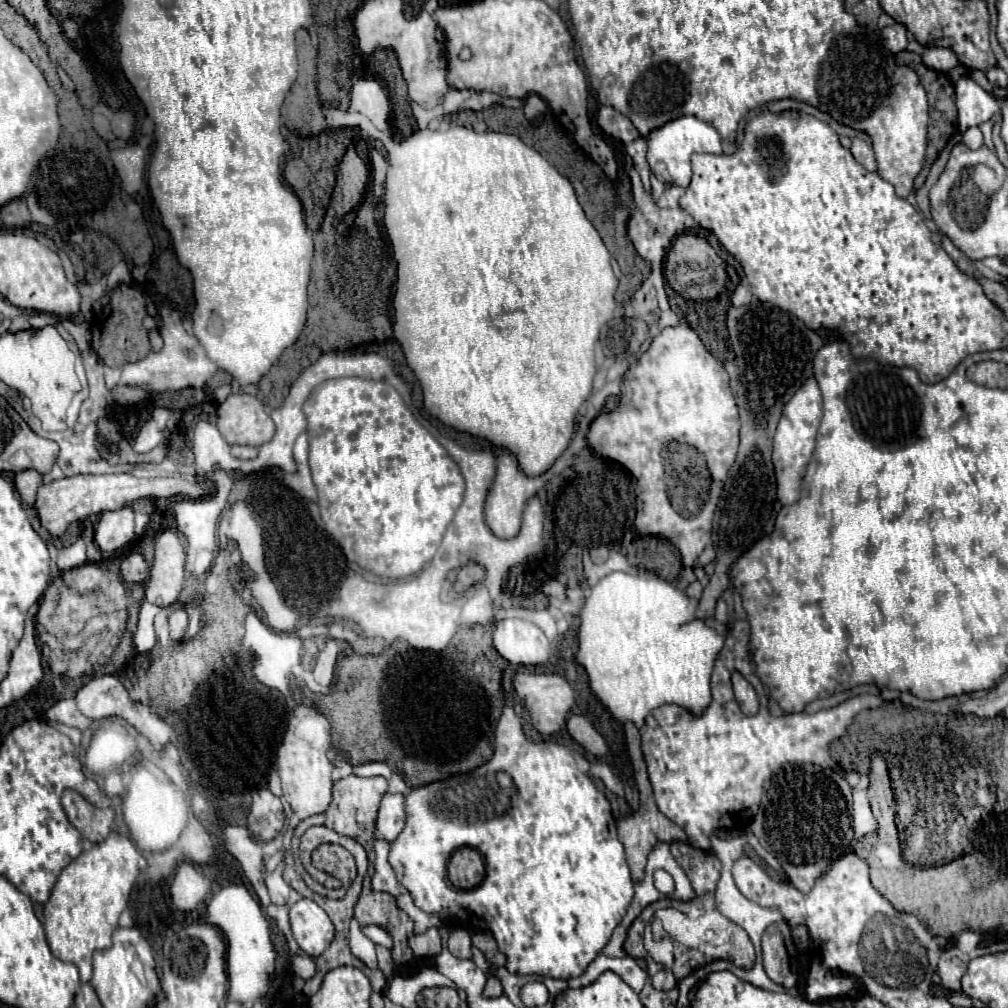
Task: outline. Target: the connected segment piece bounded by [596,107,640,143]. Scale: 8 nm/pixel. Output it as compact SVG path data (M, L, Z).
M600 107L596 121L604 133L620 139L623 143L634 141L640 137L638 131L634 129L634 125L624 115L616 113L612 107Z

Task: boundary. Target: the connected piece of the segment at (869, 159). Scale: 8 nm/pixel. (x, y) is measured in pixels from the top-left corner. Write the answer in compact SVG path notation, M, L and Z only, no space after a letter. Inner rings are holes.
M854 139L852 141L852 147L850 147L854 159L868 171L876 171L876 157L874 157L874 151L872 151L872 145L864 139Z

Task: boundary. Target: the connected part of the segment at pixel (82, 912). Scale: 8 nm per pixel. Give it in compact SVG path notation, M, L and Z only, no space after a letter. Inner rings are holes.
M112 831L106 841L80 853L58 875L52 895L44 905L44 931L54 957L78 967L82 985L92 977L92 953L112 945L112 931L118 927L118 917L126 909L128 895L142 869L146 869L146 859L136 845Z

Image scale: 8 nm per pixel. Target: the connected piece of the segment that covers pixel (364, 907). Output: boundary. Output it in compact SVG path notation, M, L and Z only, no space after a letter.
M374 869L368 871L364 877L364 887L362 895L356 903L356 919L362 925L382 925L392 931L394 937L394 949L392 949L392 959L396 965L404 965L412 959L412 949L408 947L408 939L412 937L412 919L398 909L396 897L384 891L374 891L370 885Z

